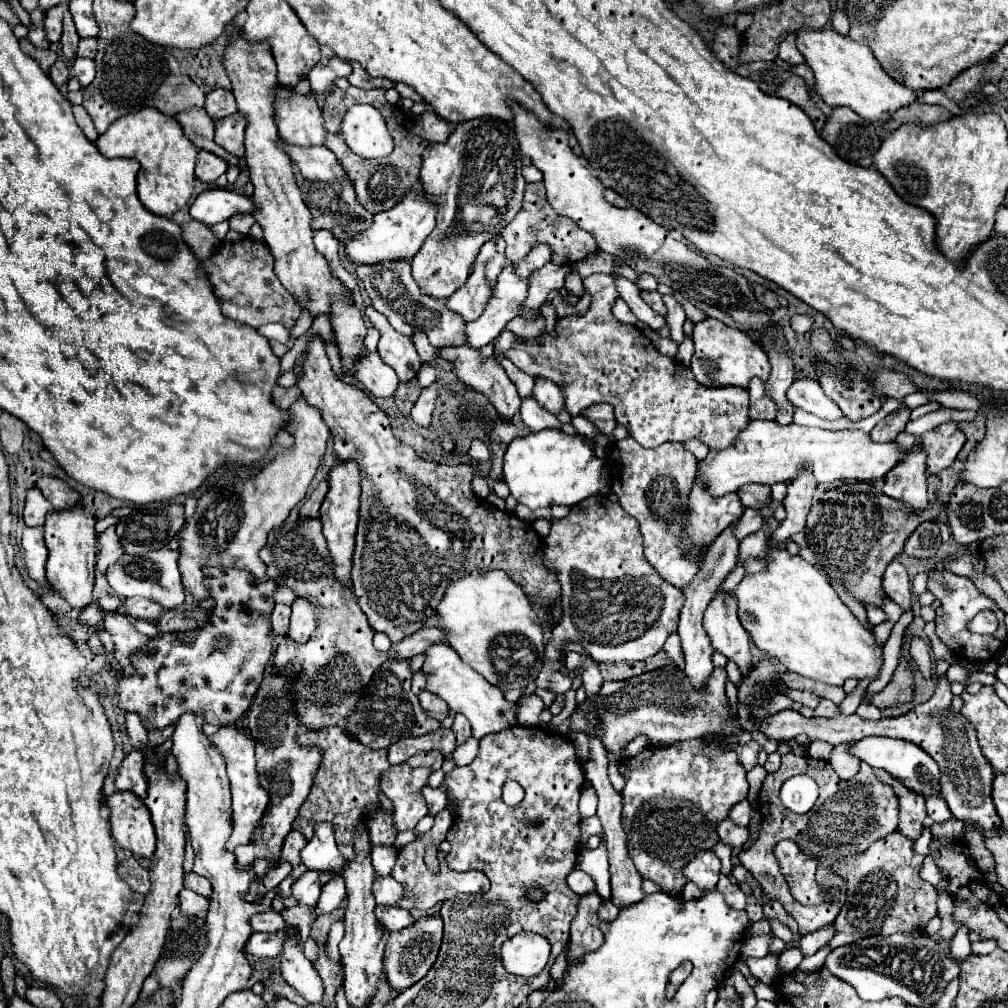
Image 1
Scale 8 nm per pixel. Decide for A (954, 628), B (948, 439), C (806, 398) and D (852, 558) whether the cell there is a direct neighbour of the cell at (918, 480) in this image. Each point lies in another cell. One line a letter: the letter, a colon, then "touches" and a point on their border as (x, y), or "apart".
A: apart
B: touches (925, 458)
C: apart
D: touches (904, 504)

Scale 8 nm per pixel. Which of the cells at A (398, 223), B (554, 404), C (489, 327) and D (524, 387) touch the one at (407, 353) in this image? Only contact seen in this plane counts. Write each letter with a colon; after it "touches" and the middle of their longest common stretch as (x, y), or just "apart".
A: apart
B: apart
C: apart
D: apart

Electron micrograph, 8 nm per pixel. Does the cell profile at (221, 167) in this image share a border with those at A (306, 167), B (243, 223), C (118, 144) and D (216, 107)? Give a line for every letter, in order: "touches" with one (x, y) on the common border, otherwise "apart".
A: apart
B: apart
C: touches (195, 165)
D: apart

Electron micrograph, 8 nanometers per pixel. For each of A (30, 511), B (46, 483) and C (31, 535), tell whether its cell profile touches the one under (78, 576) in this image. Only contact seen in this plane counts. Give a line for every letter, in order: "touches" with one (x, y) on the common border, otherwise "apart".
A: touches (47, 517)
B: touches (69, 509)
C: touches (46, 558)

